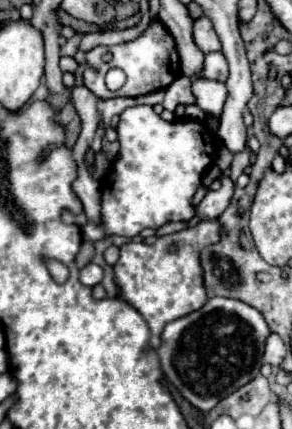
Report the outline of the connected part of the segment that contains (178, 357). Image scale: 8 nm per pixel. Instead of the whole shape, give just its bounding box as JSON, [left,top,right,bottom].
[157,297,269,413]

